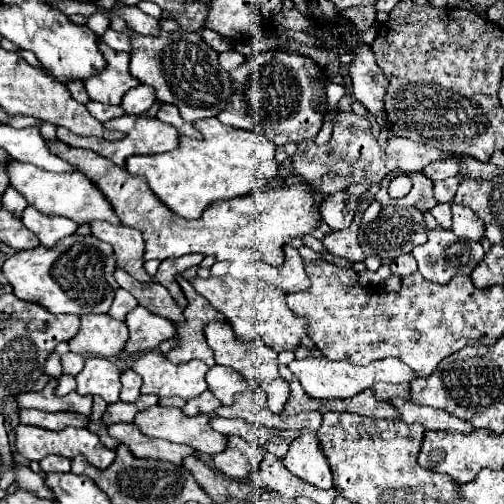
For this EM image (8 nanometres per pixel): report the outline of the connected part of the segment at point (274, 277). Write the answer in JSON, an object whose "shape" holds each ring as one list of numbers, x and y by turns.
{"shape":[[286,245,282,251,286,255,284,265,280,265,274,271,266,271,264,273,266,283,276,285,284,293,294,293,294,291,308,289,310,281,308,281,308,277,304,273,304,261,300,259,298,251,294,247,290,247,290,245]]}

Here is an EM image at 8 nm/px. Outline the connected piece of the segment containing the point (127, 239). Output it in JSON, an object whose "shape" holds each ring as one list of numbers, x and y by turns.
{"shape":[[90,221,90,231,96,239,106,241,114,249,116,265,136,277,142,283,152,281,152,277,144,271,144,239,138,229,126,225,110,225,108,221]]}

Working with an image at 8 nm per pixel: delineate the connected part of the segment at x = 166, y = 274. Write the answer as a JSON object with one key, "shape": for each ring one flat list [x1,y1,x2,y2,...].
{"shape":[[196,253,196,255,186,255,186,257,164,259,164,261,160,263,160,267,158,267,158,273,154,275,154,279,170,291,170,295,174,297,174,301,176,301,182,309,186,307,186,303,188,303,188,301,186,301,186,297,184,297,184,293,182,293,182,289,180,289,180,285,176,283,176,279,174,279,174,277,176,277,176,273,186,271,188,267,198,265,202,259,204,259,204,257,202,257,200,253]]}

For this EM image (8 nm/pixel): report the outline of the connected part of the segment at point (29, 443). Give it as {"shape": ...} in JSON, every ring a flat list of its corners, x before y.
{"shape":[[18,425,16,427,16,449,22,457,26,457,30,461,40,461,46,455,62,455,62,457,68,457,68,459,72,459,76,455,84,455,98,469,106,469,114,461,114,451,106,449,98,441,98,435,90,433,88,429,76,429,76,427,66,427,62,431,48,431,48,429,42,429,42,427]]}

